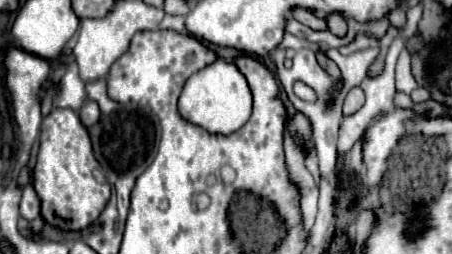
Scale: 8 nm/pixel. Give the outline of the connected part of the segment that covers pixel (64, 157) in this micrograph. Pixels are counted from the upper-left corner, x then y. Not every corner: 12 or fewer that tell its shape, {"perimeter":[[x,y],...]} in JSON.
{"perimeter":[[71,109],[43,119],[33,177],[43,219],[95,223],[111,187]]}

